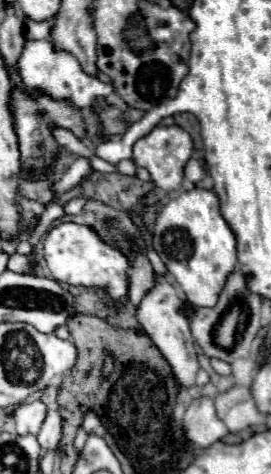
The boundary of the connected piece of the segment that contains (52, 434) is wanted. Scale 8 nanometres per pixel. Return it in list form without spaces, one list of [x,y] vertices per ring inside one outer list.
[[[50,408],[48,416],[42,424],[42,430],[38,434],[38,442],[46,450],[56,450],[60,444],[60,438],[62,438],[62,418],[56,408]]]

